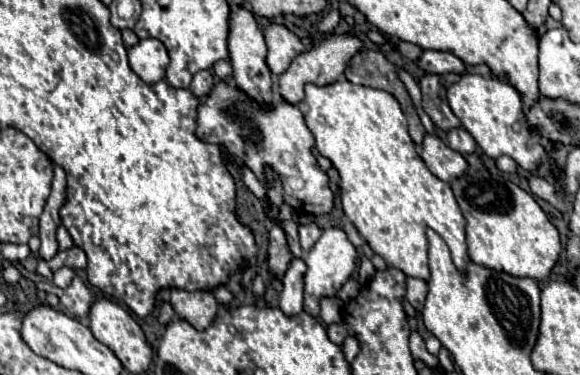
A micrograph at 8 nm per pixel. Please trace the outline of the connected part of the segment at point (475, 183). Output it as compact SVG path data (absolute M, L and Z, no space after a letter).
M488 170L476 172L476 178L464 174L452 180L450 186L466 218L470 260L512 276L530 276L534 280L542 280L550 274L560 254L560 236L526 190L502 176L498 176L498 180L492 178Z

